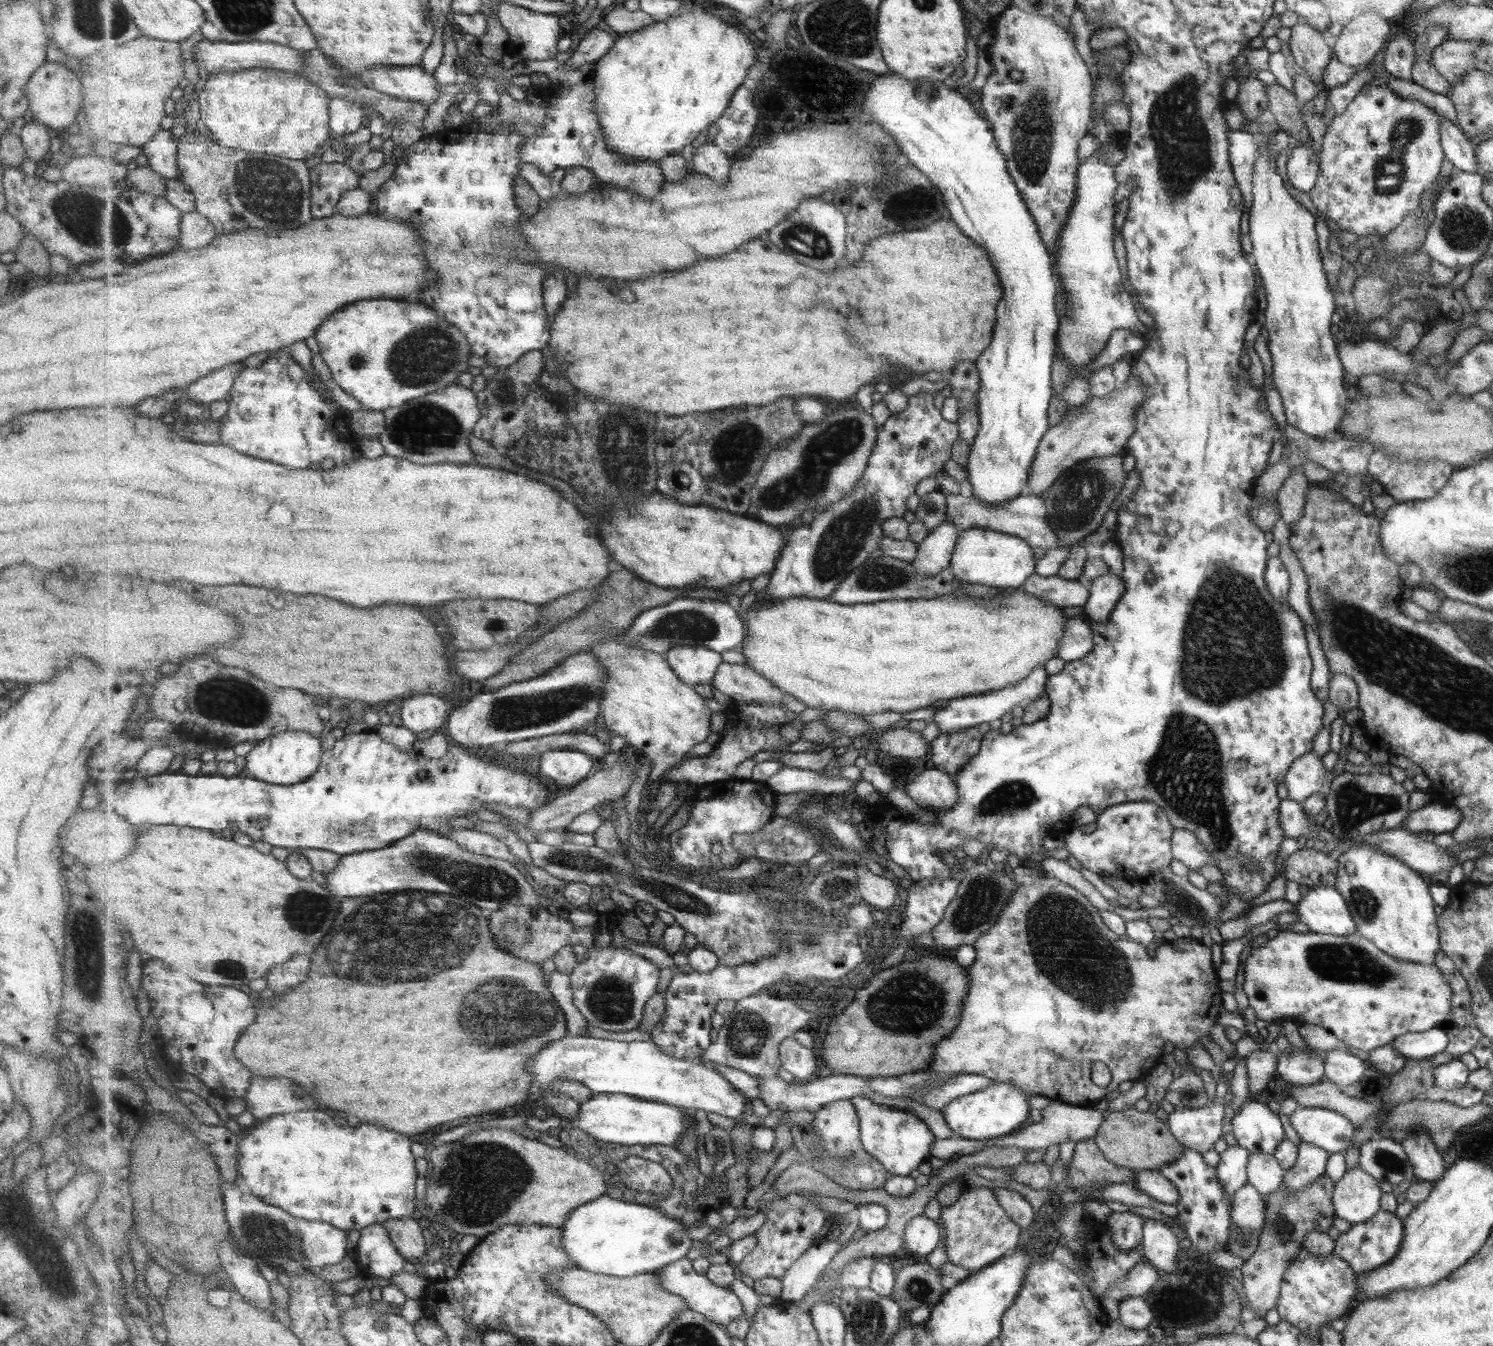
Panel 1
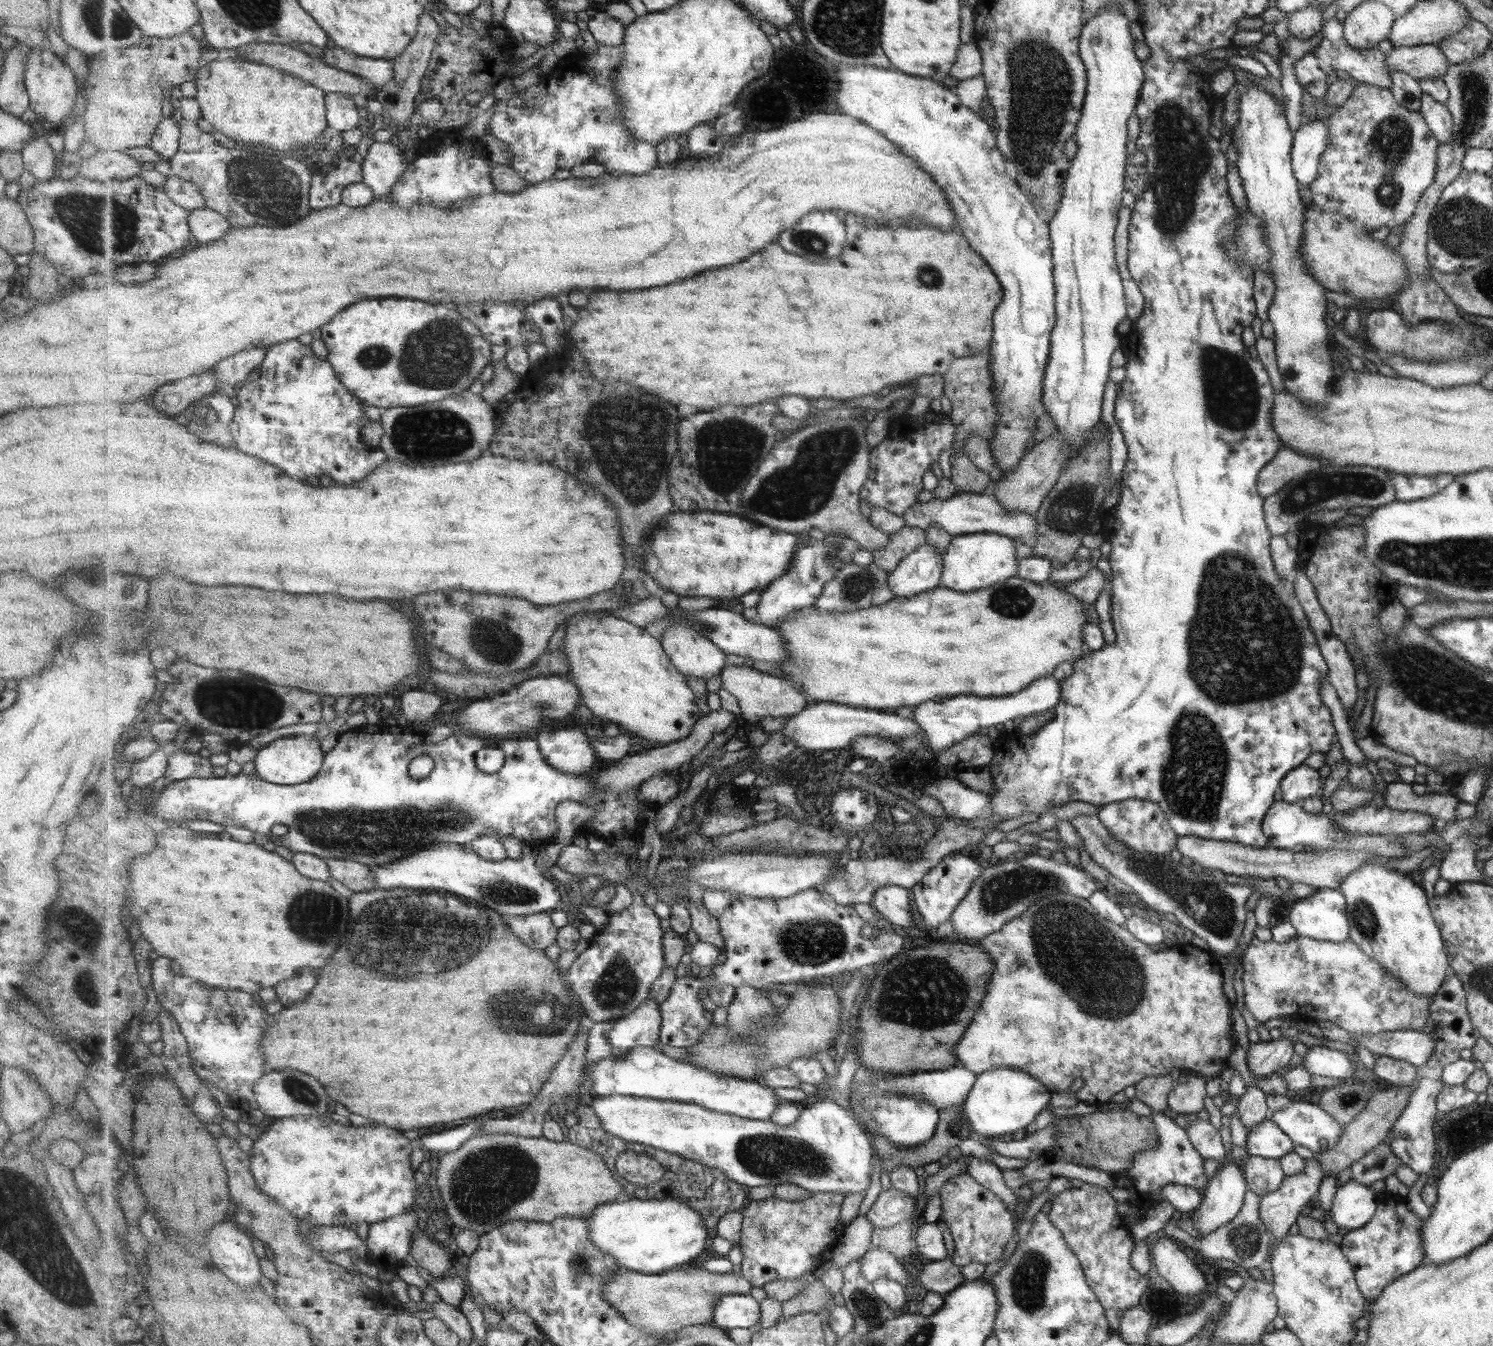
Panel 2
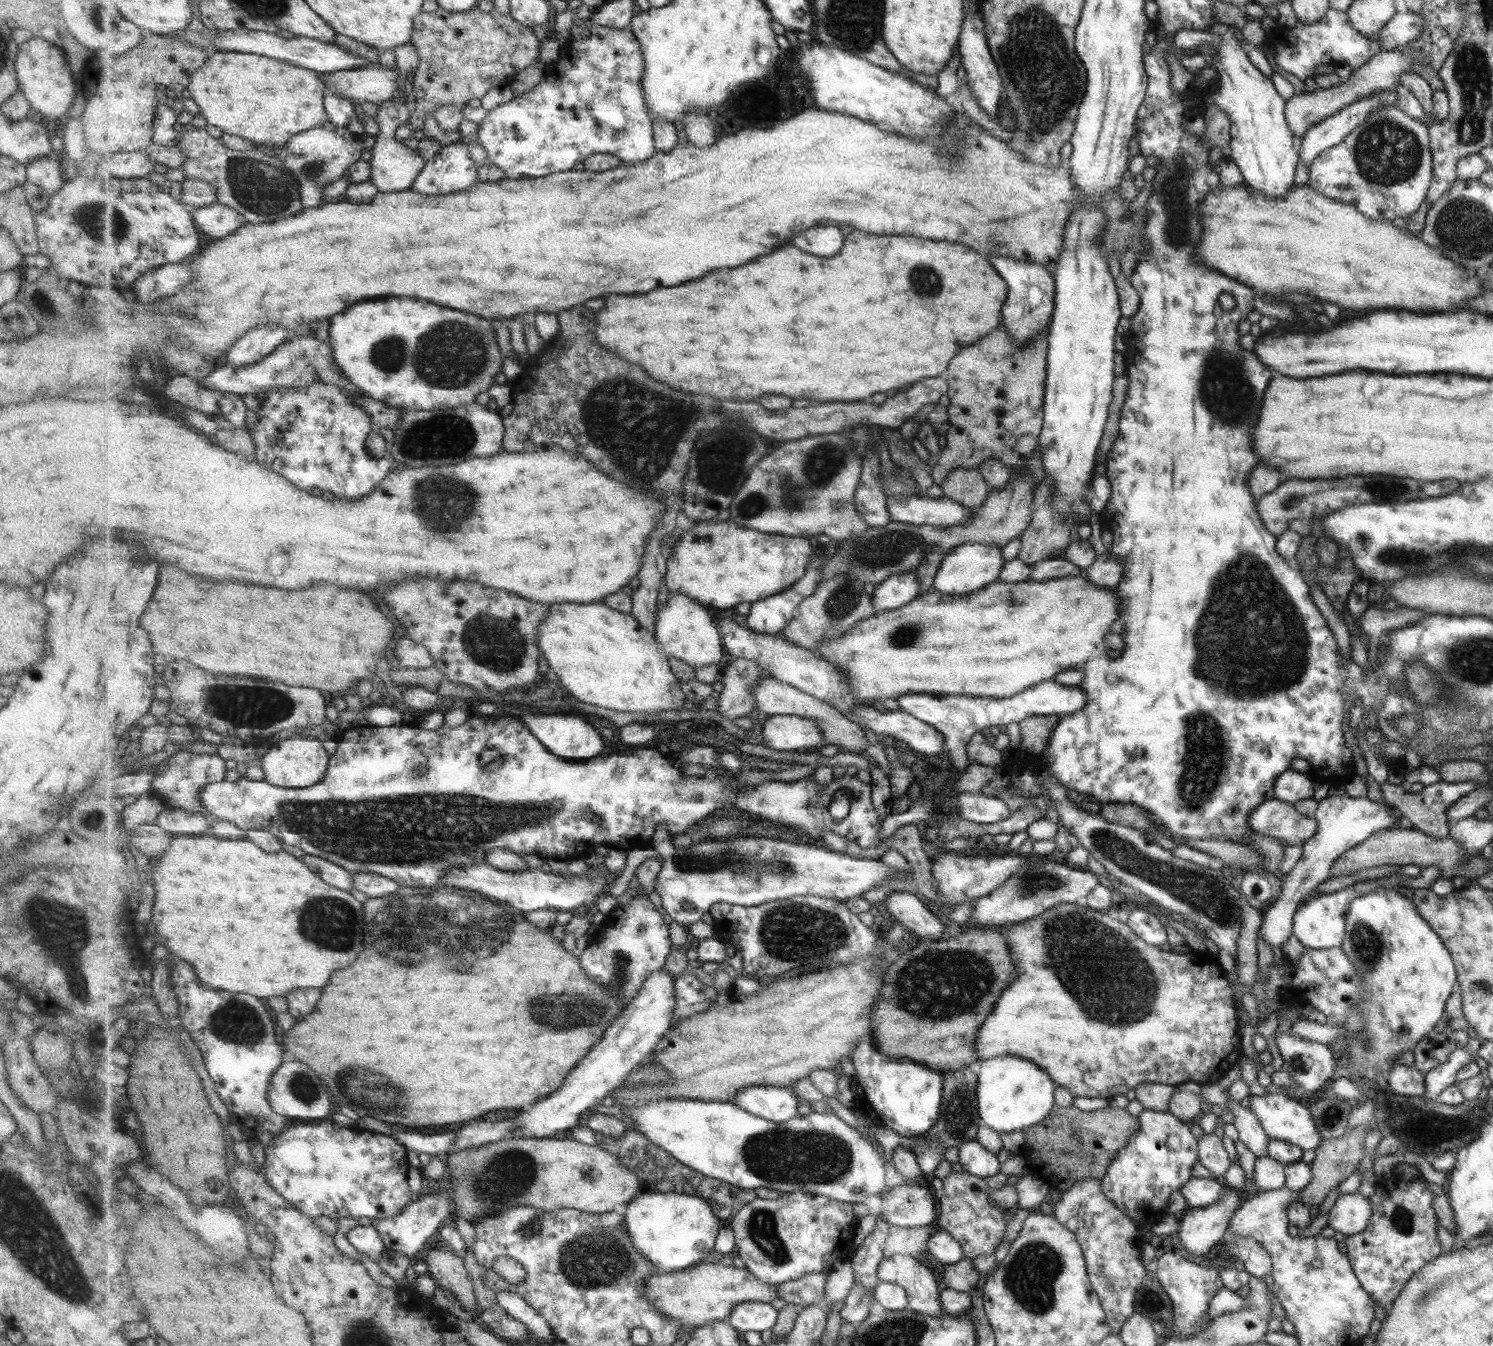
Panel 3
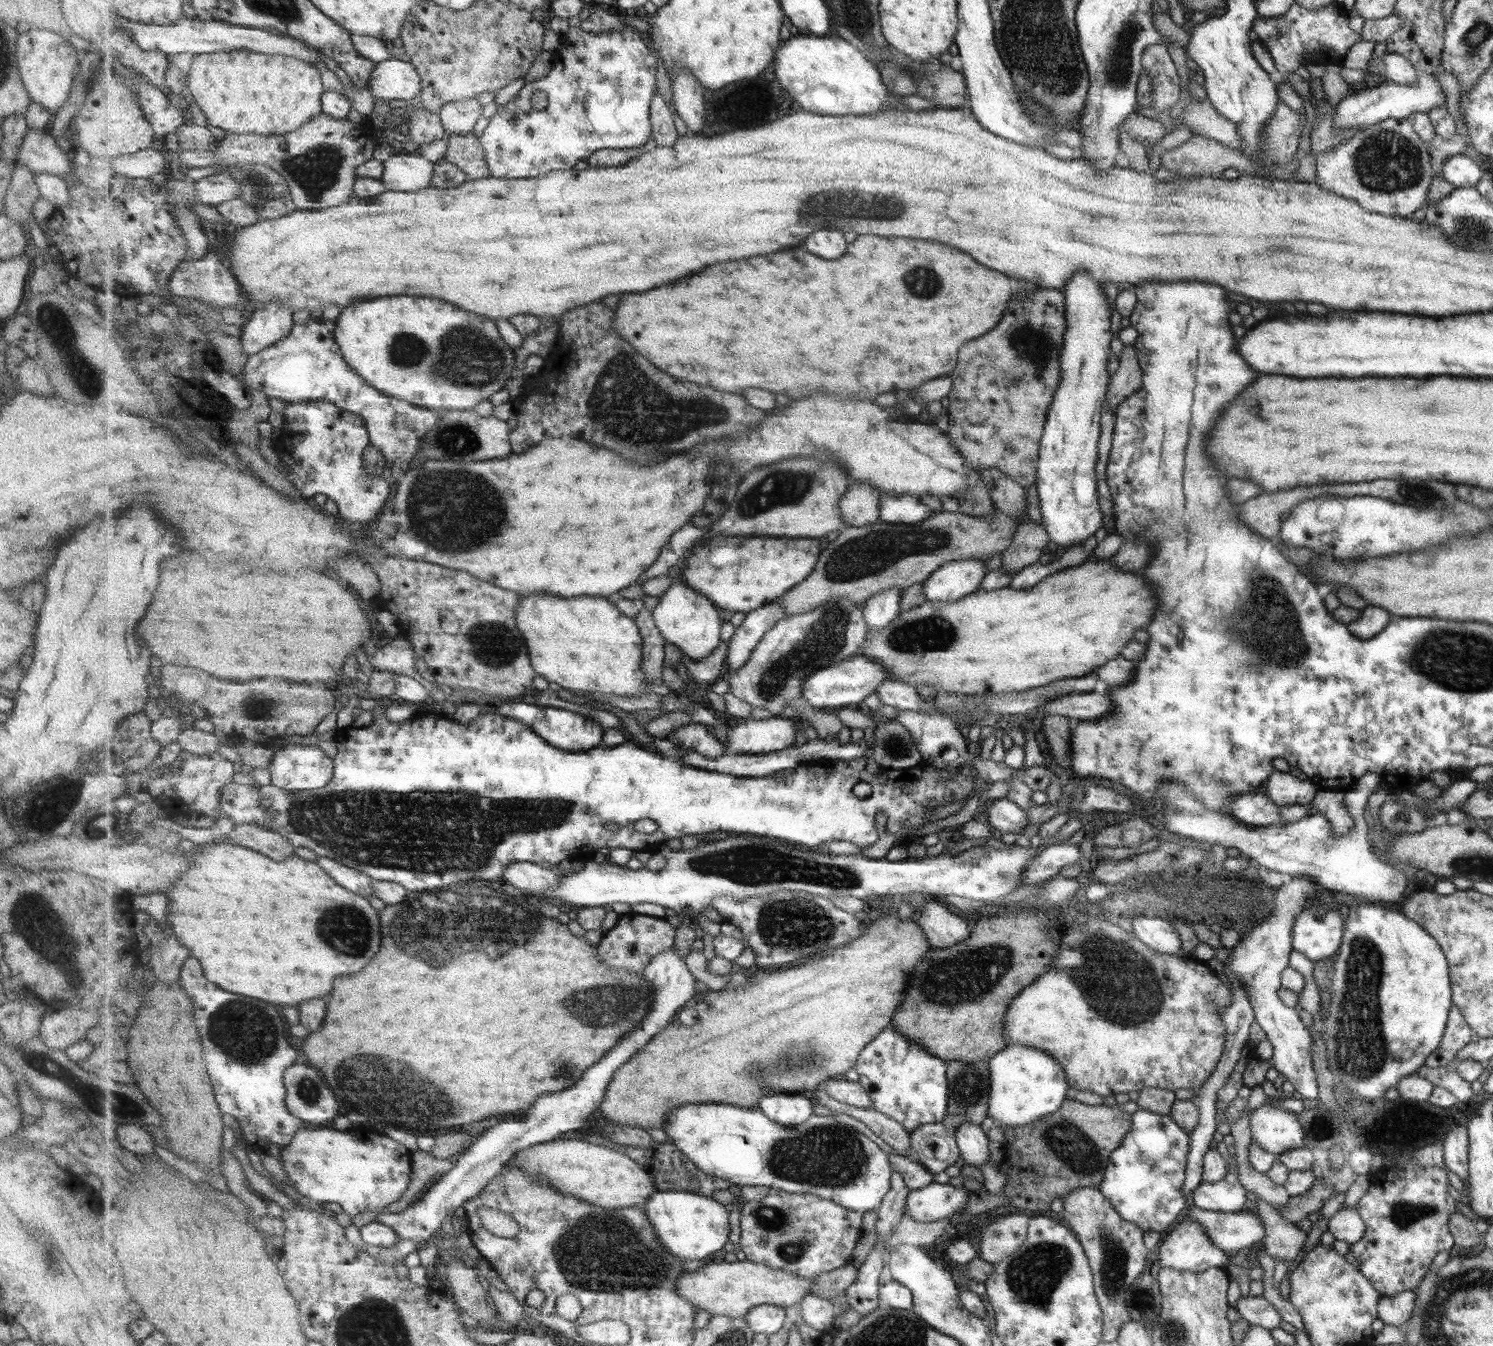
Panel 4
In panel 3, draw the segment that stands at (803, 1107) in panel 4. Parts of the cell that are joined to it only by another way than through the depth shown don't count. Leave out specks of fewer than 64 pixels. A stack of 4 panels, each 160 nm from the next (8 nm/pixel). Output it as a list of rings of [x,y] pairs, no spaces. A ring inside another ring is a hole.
[[[747,1086],[734,1096],[734,1104],[770,1122],[789,1122],[799,1116],[800,1098],[792,1088]]]

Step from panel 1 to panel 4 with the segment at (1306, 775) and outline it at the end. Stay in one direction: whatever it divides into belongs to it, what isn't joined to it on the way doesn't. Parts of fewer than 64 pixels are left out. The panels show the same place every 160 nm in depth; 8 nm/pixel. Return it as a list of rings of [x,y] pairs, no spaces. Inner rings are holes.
[[[1275,771],[1268,777],[1265,794],[1279,806],[1309,804],[1314,800],[1315,786],[1309,780],[1297,780],[1291,774]]]

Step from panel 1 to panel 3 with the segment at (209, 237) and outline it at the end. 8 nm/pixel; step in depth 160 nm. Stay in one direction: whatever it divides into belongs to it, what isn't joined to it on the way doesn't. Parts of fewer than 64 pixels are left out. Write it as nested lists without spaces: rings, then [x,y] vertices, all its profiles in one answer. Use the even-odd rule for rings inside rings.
[[[219,202],[195,209],[193,220],[204,237],[217,239],[225,238],[247,224],[239,211]]]

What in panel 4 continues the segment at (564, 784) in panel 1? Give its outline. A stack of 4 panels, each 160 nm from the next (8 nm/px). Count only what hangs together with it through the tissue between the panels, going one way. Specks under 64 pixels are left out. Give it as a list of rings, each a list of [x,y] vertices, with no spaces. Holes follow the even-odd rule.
[[[515,700],[505,701],[493,707],[501,715],[507,715],[507,718],[518,719],[527,723],[527,726],[533,727],[534,731],[547,739],[555,748],[566,750],[567,752],[583,752],[598,748],[604,739],[606,730],[597,721],[581,713],[562,710],[557,707],[549,708],[543,706],[533,706],[533,704],[523,700],[516,702]]]

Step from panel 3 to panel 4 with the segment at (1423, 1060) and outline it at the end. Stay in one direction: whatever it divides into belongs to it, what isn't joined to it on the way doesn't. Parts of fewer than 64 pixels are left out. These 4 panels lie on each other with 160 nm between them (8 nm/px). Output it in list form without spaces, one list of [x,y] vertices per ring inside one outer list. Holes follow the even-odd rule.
[[[1451,1008],[1446,1020],[1446,1026],[1442,1032],[1442,1041],[1439,1042],[1438,1048],[1433,1050],[1431,1054],[1427,1054],[1423,1066],[1427,1066],[1427,1068],[1431,1069],[1454,1064],[1455,1061],[1453,1061],[1453,1058],[1455,1058],[1455,1054],[1457,1054],[1460,1048],[1463,1048],[1465,1044],[1469,1044],[1469,1036],[1472,1034],[1473,1032],[1469,1026],[1467,1026],[1463,1015],[1459,1012],[1459,1008]]]

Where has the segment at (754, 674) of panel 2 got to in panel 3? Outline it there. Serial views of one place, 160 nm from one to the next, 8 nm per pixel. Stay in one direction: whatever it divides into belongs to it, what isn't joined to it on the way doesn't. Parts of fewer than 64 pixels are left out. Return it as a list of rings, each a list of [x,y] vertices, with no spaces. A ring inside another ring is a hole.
[[[774,677],[761,679],[752,688],[752,695],[755,696],[755,701],[757,701],[755,715],[759,717],[786,715],[816,720],[818,725],[824,730],[826,744],[837,744],[842,748],[842,751],[864,754],[865,748],[870,744],[863,727],[847,719],[845,715],[840,714],[839,710],[835,710],[831,704],[823,702],[823,700],[815,698],[815,695],[807,694],[795,688],[795,686],[781,682]]]

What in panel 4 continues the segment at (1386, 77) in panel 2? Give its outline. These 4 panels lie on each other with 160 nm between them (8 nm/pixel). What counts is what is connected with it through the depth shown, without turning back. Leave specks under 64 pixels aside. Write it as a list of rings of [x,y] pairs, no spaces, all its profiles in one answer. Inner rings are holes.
[[[1294,2],[1289,10],[1281,16],[1263,17],[1258,15],[1252,30],[1259,42],[1267,49],[1273,59],[1274,67],[1284,78],[1295,72],[1299,66],[1311,63],[1339,63],[1345,52],[1361,40],[1361,35],[1349,28],[1347,11],[1331,3],[1317,10],[1305,10]]]

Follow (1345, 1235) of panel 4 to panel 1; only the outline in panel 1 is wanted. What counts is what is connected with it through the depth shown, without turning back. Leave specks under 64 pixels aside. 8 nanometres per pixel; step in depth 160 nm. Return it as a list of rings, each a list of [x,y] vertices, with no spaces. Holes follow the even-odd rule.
[[[1358,1166],[1351,1168],[1334,1183],[1335,1215],[1351,1225],[1369,1220],[1380,1209],[1381,1193],[1375,1178]]]

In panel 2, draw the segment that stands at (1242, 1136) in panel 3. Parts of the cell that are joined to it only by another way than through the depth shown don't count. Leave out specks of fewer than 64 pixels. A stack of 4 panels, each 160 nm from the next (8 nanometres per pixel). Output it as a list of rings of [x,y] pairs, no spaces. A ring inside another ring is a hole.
[[[1247,1086],[1245,1092],[1238,1097],[1238,1105],[1234,1115],[1239,1118],[1239,1122],[1243,1124],[1245,1130],[1248,1131],[1255,1124],[1259,1124],[1261,1120],[1269,1117],[1265,1096],[1257,1086]]]

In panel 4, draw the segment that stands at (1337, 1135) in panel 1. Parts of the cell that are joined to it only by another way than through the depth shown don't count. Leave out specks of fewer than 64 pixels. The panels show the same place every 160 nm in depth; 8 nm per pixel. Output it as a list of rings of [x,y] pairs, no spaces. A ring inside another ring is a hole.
[[[1263,1104],[1253,1110],[1253,1113],[1249,1115],[1249,1130],[1251,1131],[1251,1139],[1263,1150],[1275,1156],[1283,1151],[1304,1146],[1304,1136],[1296,1114],[1287,1112],[1280,1107],[1273,1108],[1269,1104]]]

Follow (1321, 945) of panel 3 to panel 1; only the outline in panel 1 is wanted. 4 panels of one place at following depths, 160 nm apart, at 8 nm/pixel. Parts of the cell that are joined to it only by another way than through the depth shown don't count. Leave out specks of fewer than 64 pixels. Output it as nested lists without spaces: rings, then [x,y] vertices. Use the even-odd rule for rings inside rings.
[[[1335,886],[1310,888],[1294,905],[1294,912],[1299,915],[1299,922],[1303,922],[1311,932],[1317,934],[1348,935],[1356,930],[1353,915]]]

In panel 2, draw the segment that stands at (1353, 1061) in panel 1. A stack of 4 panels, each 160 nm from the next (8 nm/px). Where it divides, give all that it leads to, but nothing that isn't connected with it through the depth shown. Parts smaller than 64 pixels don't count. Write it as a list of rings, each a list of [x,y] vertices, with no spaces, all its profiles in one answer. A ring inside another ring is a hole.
[[[1313,1046],[1302,1059],[1296,1059],[1303,1065],[1309,1076],[1318,1075],[1323,1078],[1337,1078],[1345,1081],[1353,1074],[1353,1062],[1339,1050],[1330,1050],[1328,1047]]]

